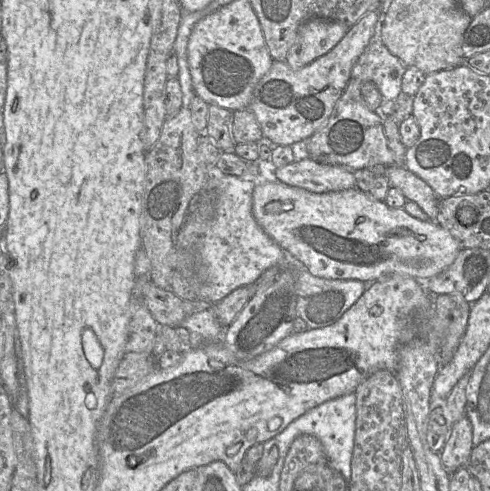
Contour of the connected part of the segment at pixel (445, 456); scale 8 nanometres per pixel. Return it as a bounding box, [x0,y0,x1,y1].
[440,416,473,474]

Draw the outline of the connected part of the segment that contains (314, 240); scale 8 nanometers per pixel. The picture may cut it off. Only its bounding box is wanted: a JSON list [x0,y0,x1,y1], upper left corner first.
[252,181,462,286]

